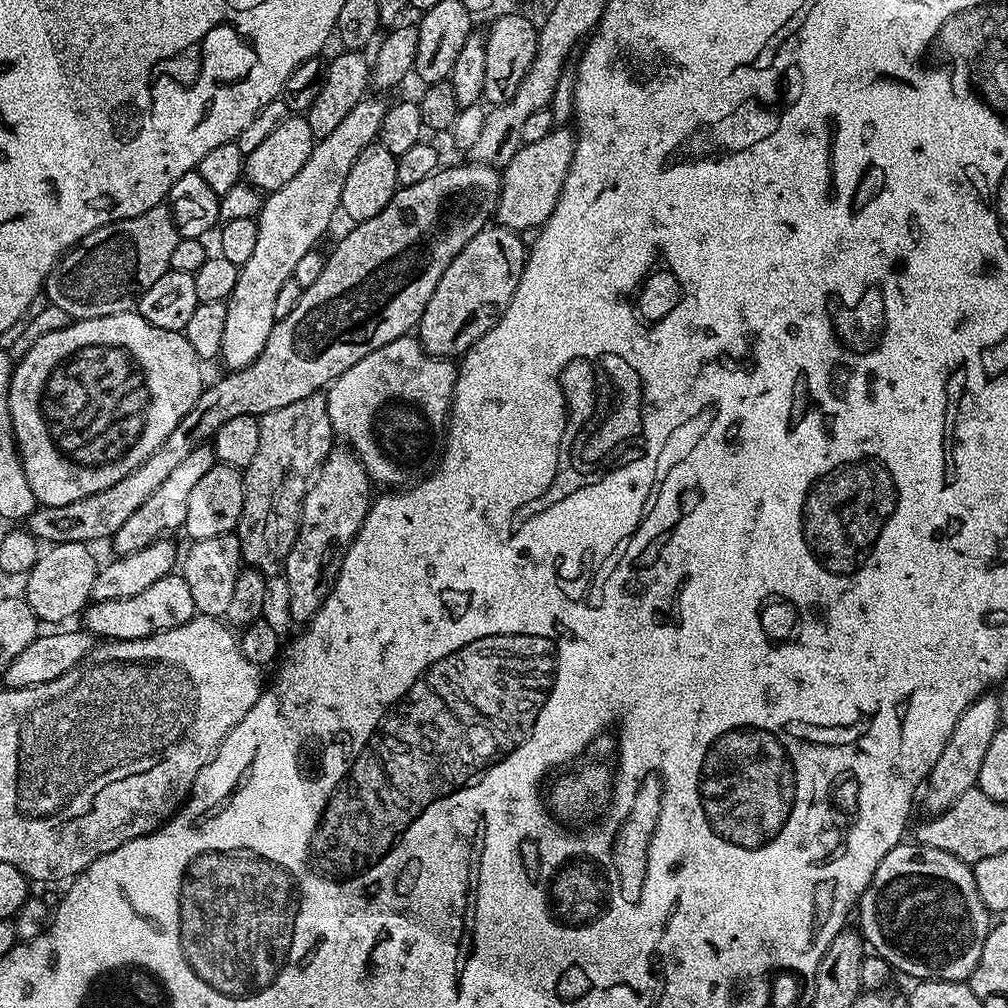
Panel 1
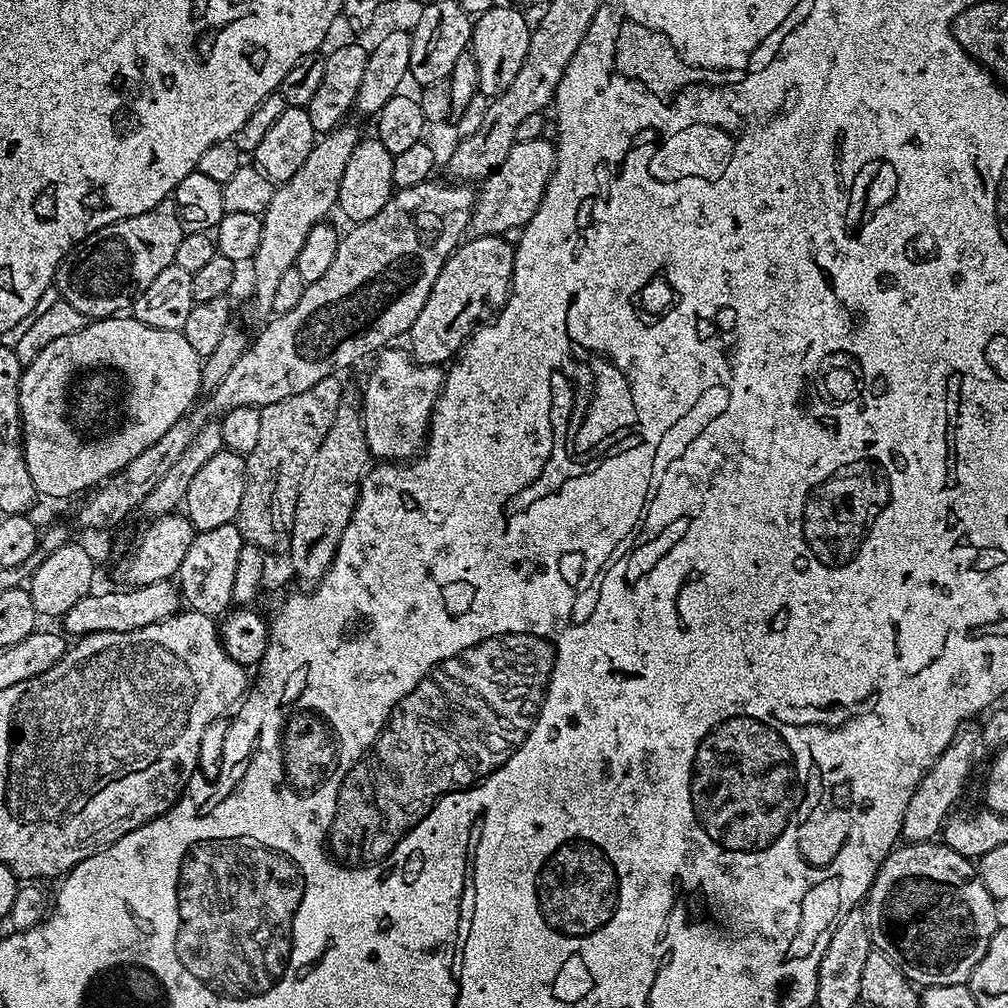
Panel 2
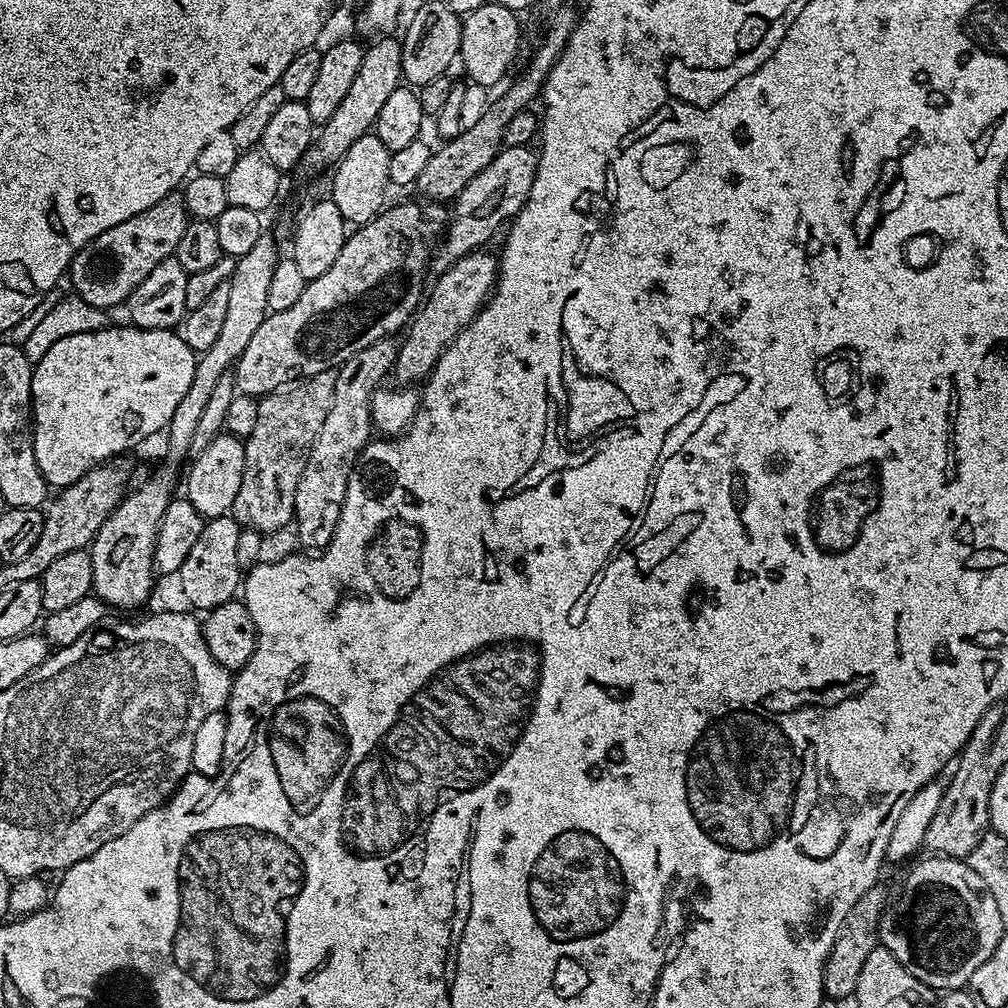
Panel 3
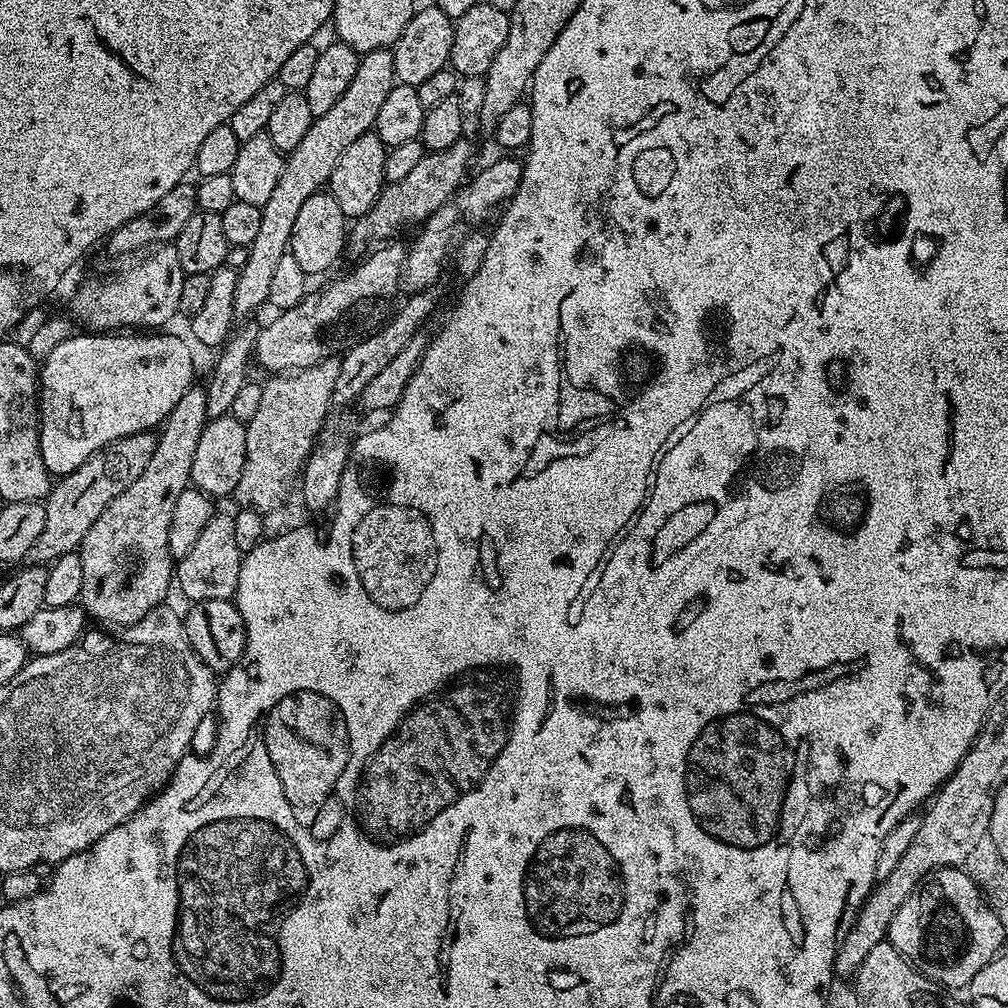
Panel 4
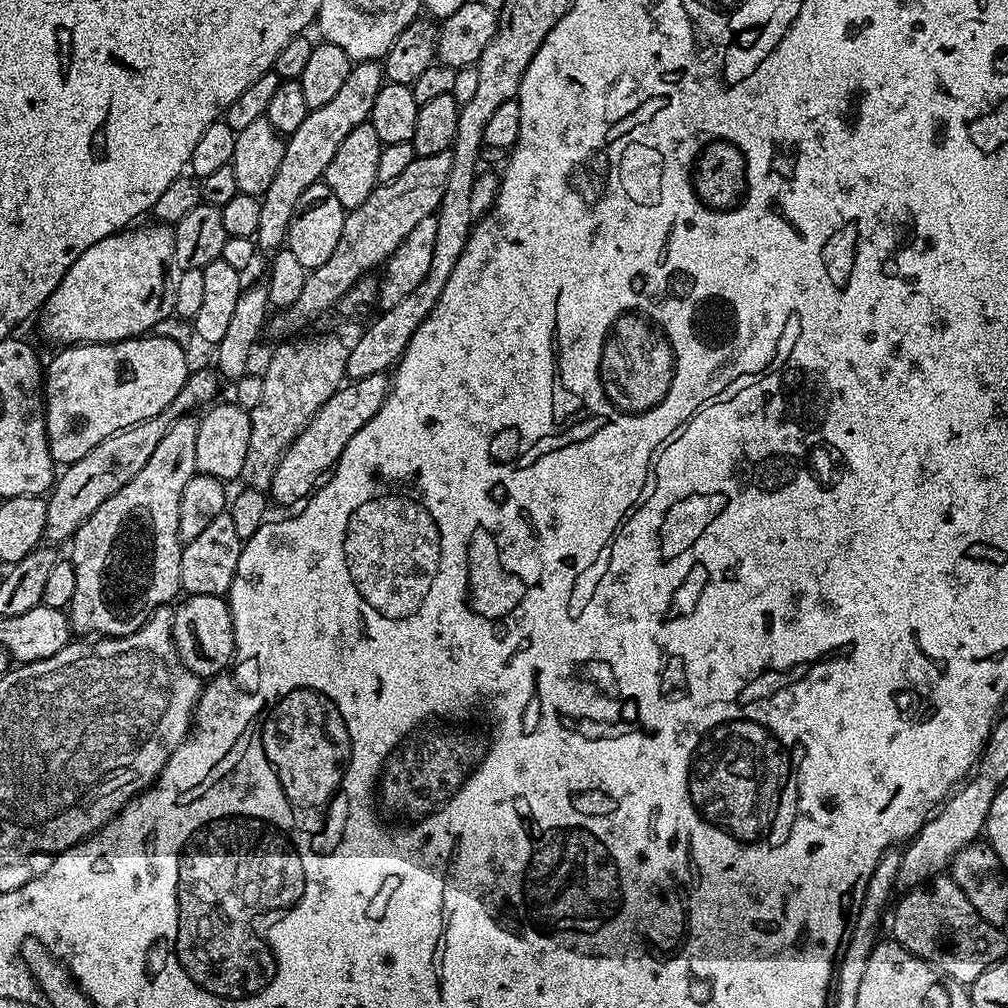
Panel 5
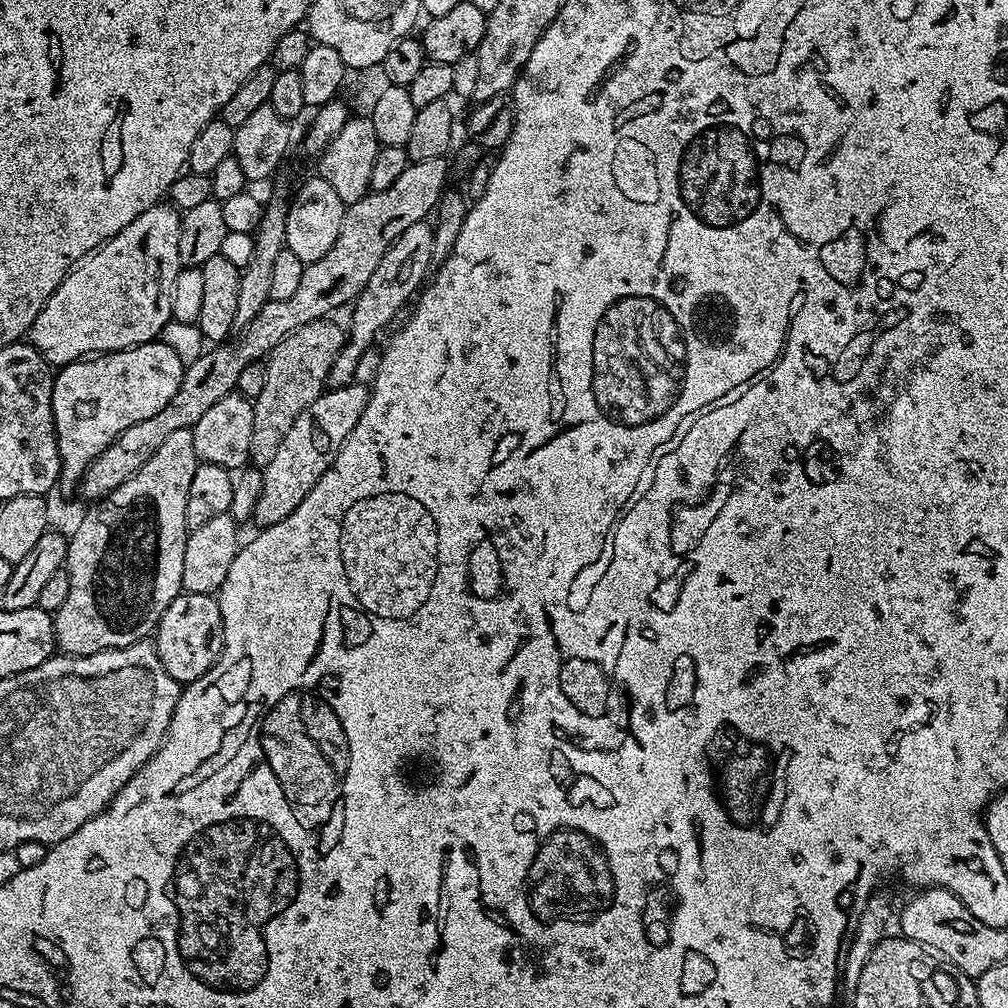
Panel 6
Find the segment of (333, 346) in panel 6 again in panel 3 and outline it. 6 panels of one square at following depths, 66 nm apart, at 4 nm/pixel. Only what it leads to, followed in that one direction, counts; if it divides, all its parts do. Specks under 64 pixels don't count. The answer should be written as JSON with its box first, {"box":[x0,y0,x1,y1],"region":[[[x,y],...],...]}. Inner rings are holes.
{"box":[231,371,336,534],"region":[[[335,371],[323,372],[322,374],[314,374],[299,382],[293,383],[291,386],[285,386],[275,392],[271,392],[269,396],[259,397],[260,405],[258,406],[258,419],[254,430],[250,432],[244,440],[244,453],[246,454],[246,466],[242,470],[242,486],[238,486],[238,498],[234,498],[234,506],[231,510],[232,517],[245,528],[252,528],[255,532],[261,534],[269,534],[268,532],[276,532],[279,528],[284,528],[293,523],[294,517],[294,494],[298,490],[298,478],[302,478],[302,470],[306,466],[306,458],[310,446],[314,442],[314,438],[318,438],[318,430],[322,430],[322,422],[326,422],[326,413],[330,411],[330,402],[334,399],[334,382],[336,381]]]}

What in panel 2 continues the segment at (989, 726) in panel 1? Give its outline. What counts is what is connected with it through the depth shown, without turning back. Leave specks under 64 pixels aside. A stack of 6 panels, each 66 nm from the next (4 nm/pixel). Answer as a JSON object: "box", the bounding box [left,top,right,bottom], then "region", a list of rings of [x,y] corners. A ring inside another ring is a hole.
{"box":[900,727,982,844],"region":[[[965,727],[957,732],[955,739],[946,750],[930,766],[930,770],[918,782],[914,794],[910,794],[910,802],[906,802],[906,814],[900,827],[900,835],[909,844],[927,844],[941,835],[946,821],[953,815],[956,803],[972,776],[972,763],[982,749],[982,736],[979,731]]]}

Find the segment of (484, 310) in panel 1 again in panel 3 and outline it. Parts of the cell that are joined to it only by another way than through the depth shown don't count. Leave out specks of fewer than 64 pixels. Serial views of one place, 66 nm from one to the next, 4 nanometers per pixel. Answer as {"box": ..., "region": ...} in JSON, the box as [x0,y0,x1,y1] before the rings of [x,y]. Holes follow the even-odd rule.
{"box":[394,250,498,386],"region":[[[477,250],[469,256],[463,256],[454,266],[435,277],[432,297],[425,299],[416,309],[416,315],[407,325],[408,337],[402,340],[400,352],[394,365],[395,383],[400,386],[412,386],[423,381],[432,373],[438,358],[454,342],[454,338],[480,313],[490,289],[493,287],[498,271],[498,260],[488,250]]]}

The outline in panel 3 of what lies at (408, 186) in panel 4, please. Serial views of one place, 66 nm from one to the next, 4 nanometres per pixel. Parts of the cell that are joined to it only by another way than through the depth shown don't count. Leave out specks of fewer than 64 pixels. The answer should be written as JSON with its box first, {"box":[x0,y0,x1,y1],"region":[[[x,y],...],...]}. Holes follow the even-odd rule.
{"box":[414,6,578,201],"region":[[[567,6],[555,9],[551,15],[552,25],[545,30],[544,37],[541,38],[540,45],[537,46],[536,53],[532,56],[532,61],[529,62],[524,73],[497,100],[495,97],[491,101],[486,114],[482,114],[482,122],[477,122],[476,125],[470,126],[467,130],[460,131],[453,140],[443,141],[439,145],[441,148],[437,147],[433,151],[430,162],[426,162],[425,169],[422,170],[422,174],[418,174],[414,185],[415,191],[420,191],[424,195],[421,197],[425,201],[455,201],[456,195],[464,189],[466,182],[470,182],[470,178],[482,174],[482,170],[486,170],[486,166],[490,166],[490,162],[494,162],[494,158],[500,153],[504,144],[506,122],[510,122],[510,118],[514,118],[514,114],[525,111],[531,105],[528,103],[535,96],[537,99],[541,95],[544,79],[548,77],[552,63],[562,54],[570,34],[576,28],[578,19],[577,9],[567,8]]]}

